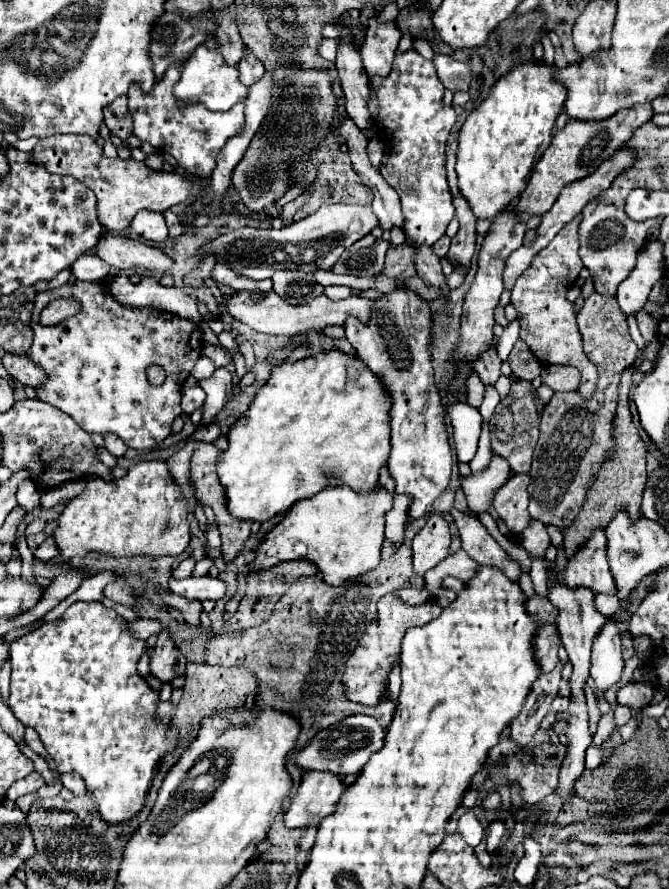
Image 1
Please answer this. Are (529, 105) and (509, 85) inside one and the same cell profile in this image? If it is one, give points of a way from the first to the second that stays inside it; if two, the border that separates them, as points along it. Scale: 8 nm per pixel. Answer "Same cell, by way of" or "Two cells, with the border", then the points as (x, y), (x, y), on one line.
Same cell, by way of (519, 97)

